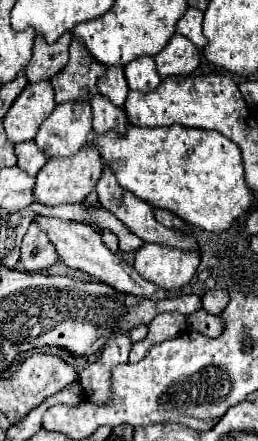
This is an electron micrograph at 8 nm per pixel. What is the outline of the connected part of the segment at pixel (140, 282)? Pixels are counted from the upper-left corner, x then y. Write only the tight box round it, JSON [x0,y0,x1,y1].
[34,216,162,298]

